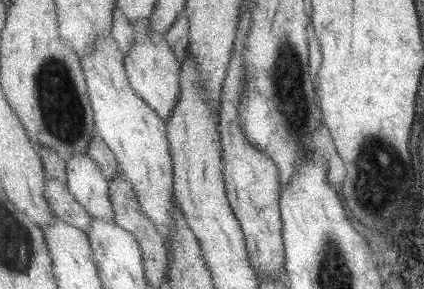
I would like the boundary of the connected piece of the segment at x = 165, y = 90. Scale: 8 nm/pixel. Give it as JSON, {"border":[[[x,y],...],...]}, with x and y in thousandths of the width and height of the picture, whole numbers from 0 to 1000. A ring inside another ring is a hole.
{"border":[[[328,62],[304,80],[316,93],[316,149],[295,204],[304,277],[323,325],[330,325],[333,339],[340,339],[396,426],[425,336],[429,221],[417,215],[417,194],[399,159],[394,125],[384,114],[363,114],[354,62]]]}

